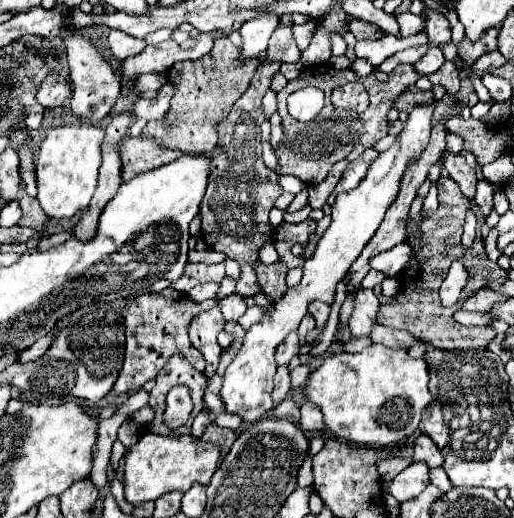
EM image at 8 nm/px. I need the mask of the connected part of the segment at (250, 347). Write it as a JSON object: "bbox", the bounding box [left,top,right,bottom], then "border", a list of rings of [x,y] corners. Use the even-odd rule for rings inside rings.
{"bbox":[221,105,433,423],"border":[[[433,105],[415,107],[403,125],[403,131],[399,133],[397,143],[391,149],[379,153],[379,157],[371,163],[367,177],[359,183],[359,187],[337,195],[333,213],[331,213],[333,221],[329,229],[323,233],[323,237],[319,239],[315,255],[305,261],[301,283],[297,287],[287,289],[287,295],[279,303],[271,305],[267,315],[247,330],[247,335],[243,337],[241,351],[235,355],[233,363],[227,367],[223,375],[221,399],[225,401],[225,407],[229,413],[237,413],[247,423],[253,423],[273,409],[275,403],[271,399],[271,391],[273,391],[273,375],[277,369],[277,363],[275,363],[277,345],[293,329],[299,327],[303,315],[307,313],[307,305],[313,299],[319,299],[327,305],[333,303],[337,283],[343,279],[351,263],[359,257],[361,249],[369,243],[369,239],[381,225],[385,211],[395,201],[397,191],[399,191],[399,181],[407,169],[407,163],[425,149],[429,141],[429,131],[431,131],[431,113],[433,113]]]}

